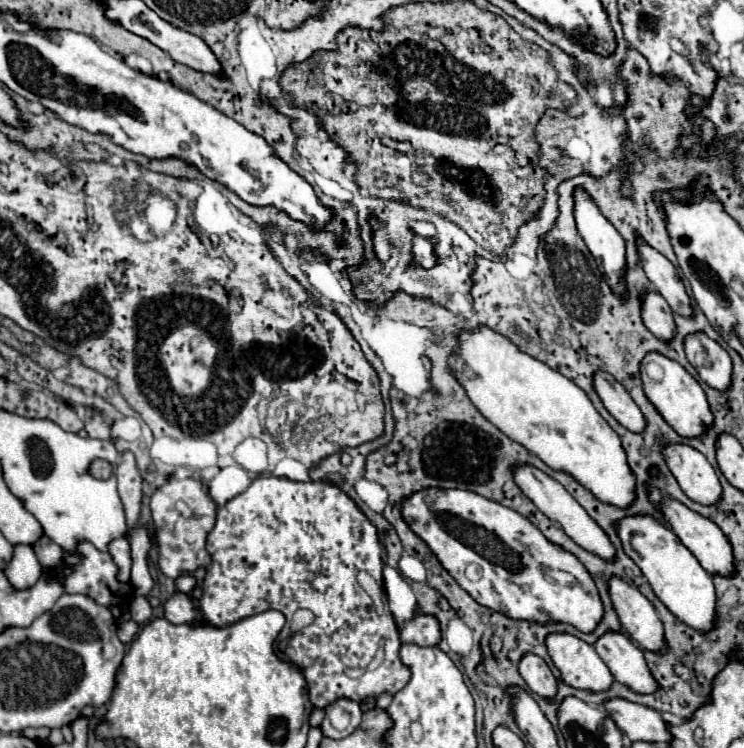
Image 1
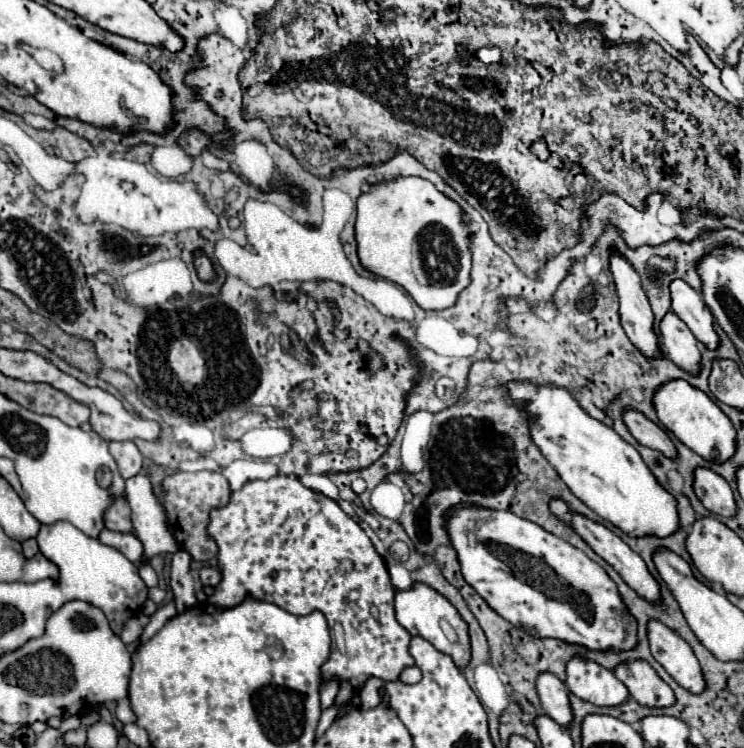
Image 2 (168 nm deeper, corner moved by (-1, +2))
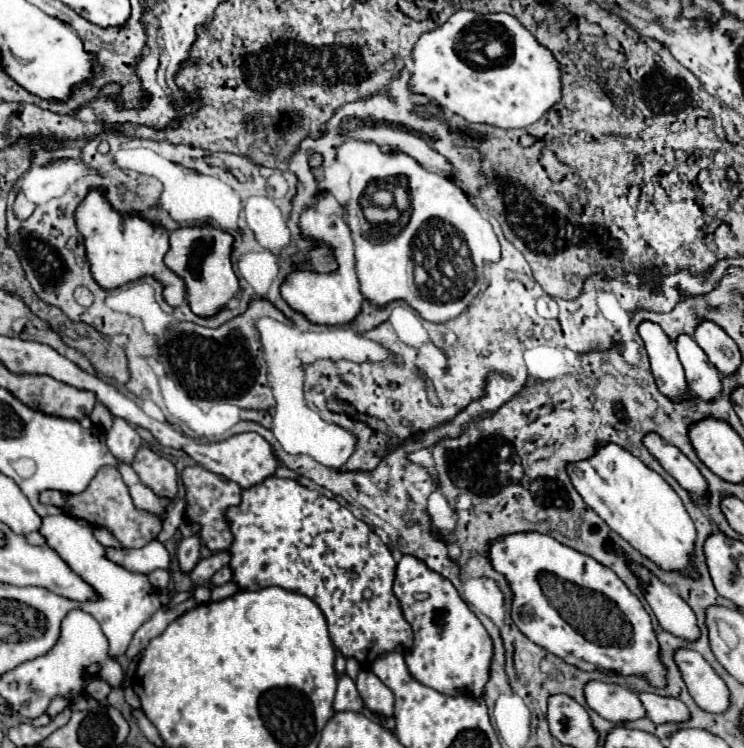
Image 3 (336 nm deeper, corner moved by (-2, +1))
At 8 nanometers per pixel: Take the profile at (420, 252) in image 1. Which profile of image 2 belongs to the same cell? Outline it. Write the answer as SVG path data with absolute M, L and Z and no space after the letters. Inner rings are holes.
M397 177L391 181L371 183L367 191L357 199L355 239L361 265L377 277L401 285L415 303L425 311L447 309L455 305L459 293L471 283L471 223L465 221L465 213L457 201L437 191L437 187L421 177Z

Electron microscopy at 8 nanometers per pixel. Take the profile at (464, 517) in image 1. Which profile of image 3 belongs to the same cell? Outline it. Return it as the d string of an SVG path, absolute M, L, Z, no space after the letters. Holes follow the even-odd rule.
M512 532L490 540L488 558L492 568L500 572L512 590L510 616L520 632L534 644L546 648L568 664L582 670L606 670L618 674L644 674L650 684L664 686L664 666L658 660L658 642L652 622L642 602L626 588L626 584L592 556L560 544L540 532Z

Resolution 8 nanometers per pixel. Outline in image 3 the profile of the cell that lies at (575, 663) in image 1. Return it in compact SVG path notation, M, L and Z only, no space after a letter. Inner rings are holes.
M590 680L584 686L584 698L594 712L598 712L602 718L616 724L638 720L646 714L638 696L620 684L606 684L602 680Z

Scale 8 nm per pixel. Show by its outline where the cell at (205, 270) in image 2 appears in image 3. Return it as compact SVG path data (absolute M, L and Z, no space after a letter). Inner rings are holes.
M186 226L170 232L170 250L164 256L166 266L186 280L190 308L198 316L212 316L238 294L238 278L230 262L232 236L212 226Z

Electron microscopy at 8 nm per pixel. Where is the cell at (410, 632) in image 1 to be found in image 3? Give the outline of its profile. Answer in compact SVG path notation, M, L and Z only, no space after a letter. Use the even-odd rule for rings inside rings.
M402 556L396 568L394 594L406 622L414 630L414 646L404 654L412 678L444 694L454 694L462 688L472 696L482 696L492 660L492 640L474 612L458 596L452 582L428 570L418 558ZM416 592L428 592L430 598L418 602L414 598Z

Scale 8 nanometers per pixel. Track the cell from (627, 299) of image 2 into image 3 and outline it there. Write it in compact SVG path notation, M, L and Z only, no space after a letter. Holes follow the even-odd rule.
M648 320L638 324L638 334L644 342L644 348L650 358L650 370L656 378L656 384L662 394L668 394L672 400L688 398L690 390L686 386L684 368L676 358L676 348L672 340L664 334L664 330Z

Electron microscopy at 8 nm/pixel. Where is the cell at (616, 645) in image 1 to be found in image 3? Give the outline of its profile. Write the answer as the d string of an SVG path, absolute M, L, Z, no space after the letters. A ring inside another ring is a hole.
M640 692L638 698L646 708L646 716L656 724L688 720L688 708L678 698L650 694L650 692Z

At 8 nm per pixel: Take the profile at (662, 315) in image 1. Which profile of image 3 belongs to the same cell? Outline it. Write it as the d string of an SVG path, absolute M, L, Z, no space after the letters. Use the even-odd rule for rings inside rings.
M680 334L674 346L684 366L688 388L702 400L716 398L716 394L722 388L720 372L716 370L716 366L712 366L712 362L708 362L708 356L704 354L704 350L688 334Z

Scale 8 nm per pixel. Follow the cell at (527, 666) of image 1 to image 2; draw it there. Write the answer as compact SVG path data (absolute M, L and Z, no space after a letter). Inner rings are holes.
M541 673L537 677L537 691L543 713L551 717L557 725L561 725L561 729L569 729L573 721L573 709L565 683L553 673Z

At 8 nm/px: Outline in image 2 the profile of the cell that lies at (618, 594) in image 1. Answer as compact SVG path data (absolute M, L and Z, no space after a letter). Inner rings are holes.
M649 621L649 641L653 657L683 689L691 693L703 693L705 677L687 641L659 621Z

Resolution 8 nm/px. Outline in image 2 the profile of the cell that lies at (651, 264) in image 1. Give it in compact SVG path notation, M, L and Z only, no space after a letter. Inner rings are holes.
M675 279L671 283L671 299L673 299L673 313L693 331L699 343L707 349L719 349L721 341L713 327L713 315L707 309L703 297L693 291L685 281Z

